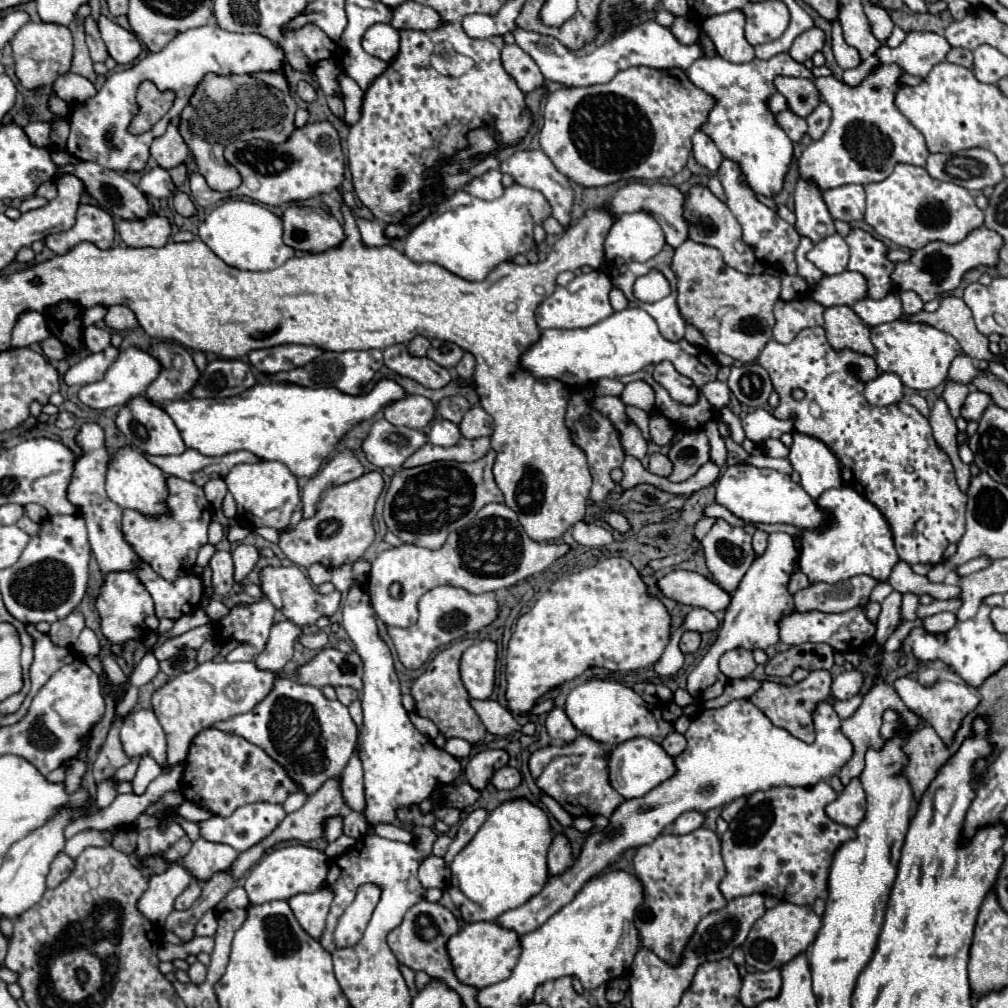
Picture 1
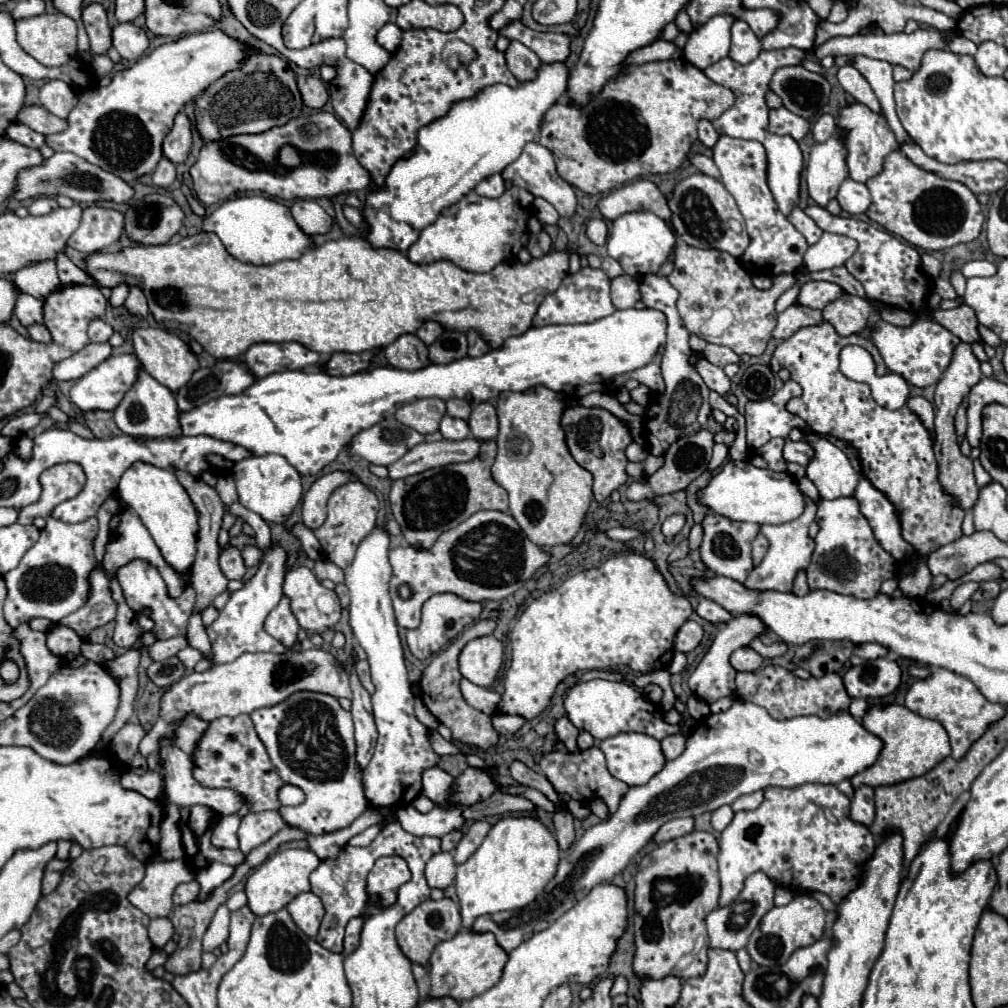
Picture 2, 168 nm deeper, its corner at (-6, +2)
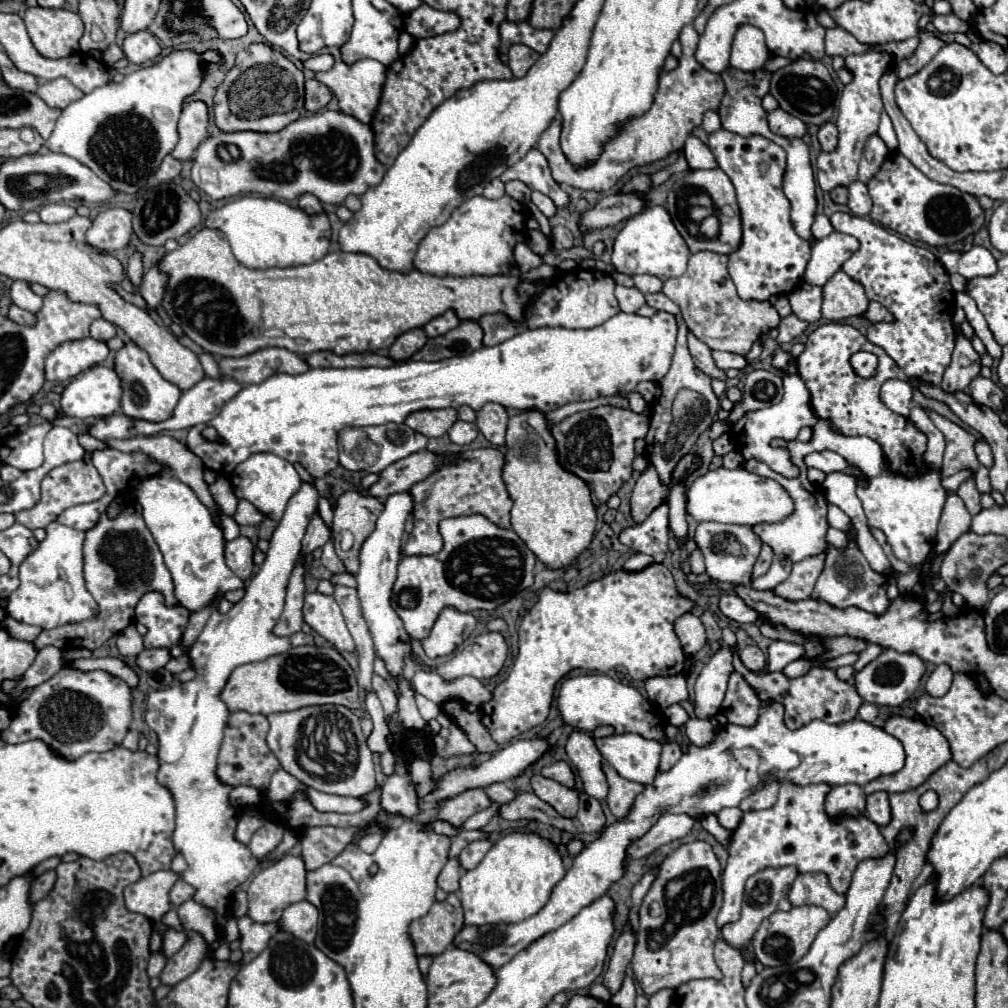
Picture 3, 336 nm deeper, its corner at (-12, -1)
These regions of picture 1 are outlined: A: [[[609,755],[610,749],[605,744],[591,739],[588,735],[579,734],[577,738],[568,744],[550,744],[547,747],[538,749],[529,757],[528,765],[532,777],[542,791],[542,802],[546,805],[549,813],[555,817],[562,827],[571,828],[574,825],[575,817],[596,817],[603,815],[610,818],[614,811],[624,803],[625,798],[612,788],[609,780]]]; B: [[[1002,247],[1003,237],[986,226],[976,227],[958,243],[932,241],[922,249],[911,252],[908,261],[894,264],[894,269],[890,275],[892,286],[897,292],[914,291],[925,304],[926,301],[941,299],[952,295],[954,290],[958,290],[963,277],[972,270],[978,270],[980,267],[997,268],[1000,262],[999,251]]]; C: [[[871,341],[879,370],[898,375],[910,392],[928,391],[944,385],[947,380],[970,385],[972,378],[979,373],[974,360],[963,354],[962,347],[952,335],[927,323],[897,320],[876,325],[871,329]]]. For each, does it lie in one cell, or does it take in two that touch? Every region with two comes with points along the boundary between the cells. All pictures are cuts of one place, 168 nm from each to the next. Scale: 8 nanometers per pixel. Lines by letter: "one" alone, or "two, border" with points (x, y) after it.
A: two, border (543, 795), (551, 796), (573, 818)
B: one
C: two, border (963, 354), (957, 355), (949, 364), (948, 379)

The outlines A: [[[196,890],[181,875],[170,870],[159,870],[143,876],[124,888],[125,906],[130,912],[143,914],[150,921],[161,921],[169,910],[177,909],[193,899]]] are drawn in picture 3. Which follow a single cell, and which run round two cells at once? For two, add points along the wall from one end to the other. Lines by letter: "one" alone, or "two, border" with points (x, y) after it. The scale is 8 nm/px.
A: two, border (180, 880), (169, 890), (169, 902), (173, 908)

